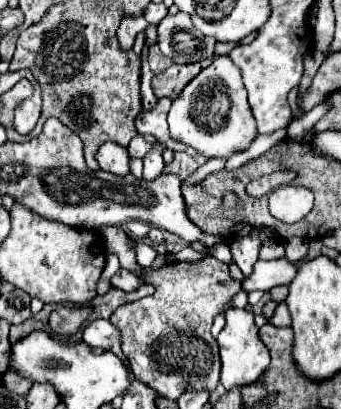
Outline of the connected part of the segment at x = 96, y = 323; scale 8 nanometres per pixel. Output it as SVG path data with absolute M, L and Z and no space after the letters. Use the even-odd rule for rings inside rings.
M96 318L92 320L86 328L84 328L84 342L92 348L102 348L102 350L112 350L121 360L126 363L130 380L134 379L134 374L127 358L120 348L120 334L118 334L118 326L114 326L110 320L102 320Z

